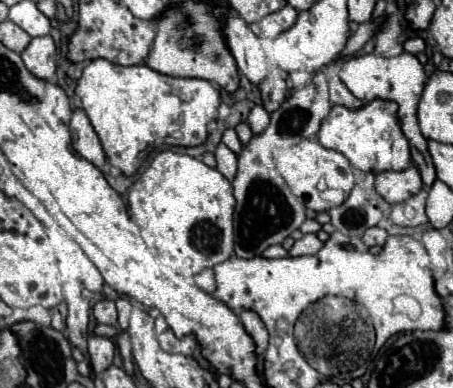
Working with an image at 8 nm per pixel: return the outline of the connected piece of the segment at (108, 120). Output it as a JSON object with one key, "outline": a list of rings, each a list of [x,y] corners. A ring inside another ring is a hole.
{"outline":[[[104,58],[90,60],[76,84],[82,108],[88,114],[110,164],[132,176],[146,154],[160,146],[198,146],[208,136],[208,122],[216,120],[220,92],[202,78],[172,78],[144,64],[120,66]]]}

